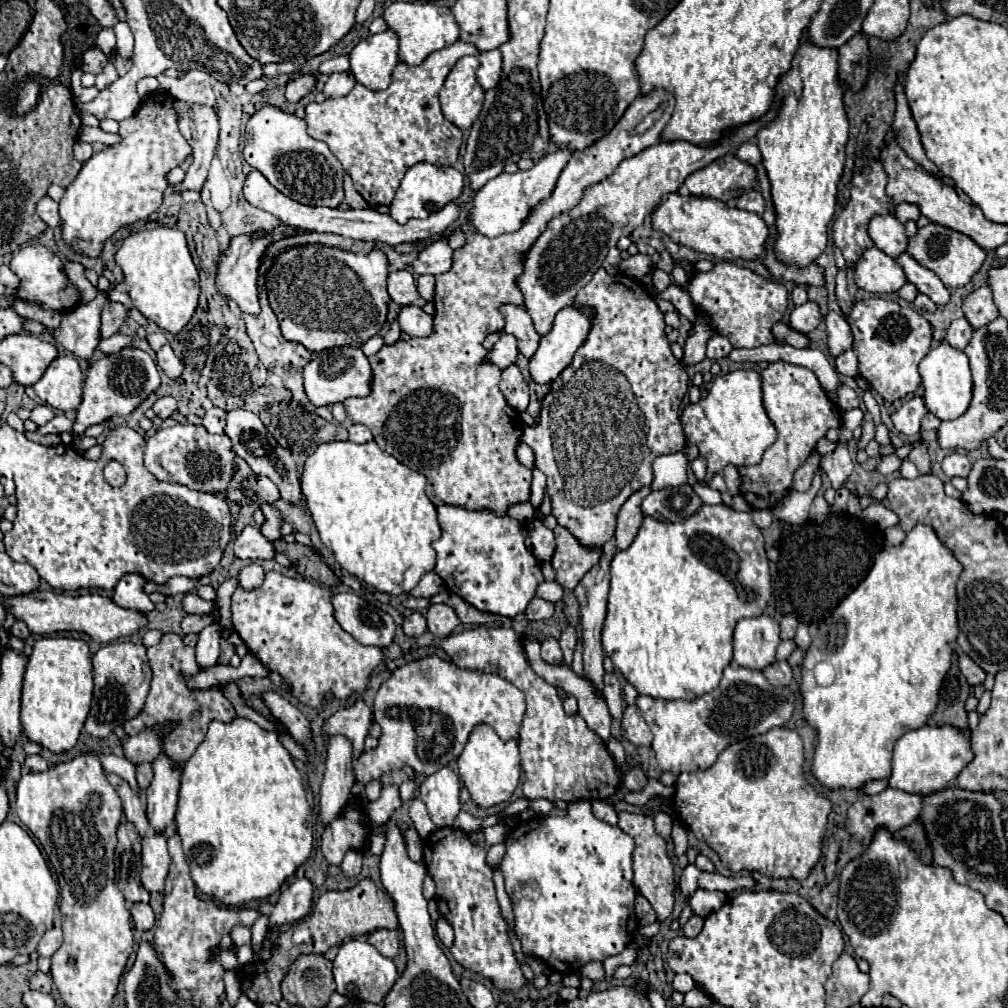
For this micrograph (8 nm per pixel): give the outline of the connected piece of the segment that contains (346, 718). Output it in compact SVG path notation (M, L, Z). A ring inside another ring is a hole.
M358 698L352 706L340 708L330 718L326 718L322 734L328 738L336 734L346 736L352 742L352 756L358 758L362 754L370 722L372 722L372 710L366 706L364 700Z

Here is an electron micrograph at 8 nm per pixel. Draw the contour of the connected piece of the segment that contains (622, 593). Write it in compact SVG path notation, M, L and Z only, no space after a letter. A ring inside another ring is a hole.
M702 504L702 508L698 508L698 512L694 516L690 516L686 522L676 522L676 524L658 522L658 520L644 520L640 530L638 530L638 536L634 538L630 548L620 550L614 556L610 574L612 576L610 576L610 592L608 592L608 614L606 614L606 622L604 622L604 628L602 628L604 652L610 656L614 668L620 670L620 674L638 690L638 694L650 696L650 698L662 698L662 700L680 700L680 698L682 700L694 700L694 698L700 698L702 694L718 688L720 678L722 678L722 670L732 660L732 634L734 634L736 622L740 618L760 616L772 597L769 560L766 558L766 552L764 552L762 532L754 524L750 512L738 512L738 510L732 510L726 504L716 504L716 506ZM744 540L754 542L752 552L742 550Z

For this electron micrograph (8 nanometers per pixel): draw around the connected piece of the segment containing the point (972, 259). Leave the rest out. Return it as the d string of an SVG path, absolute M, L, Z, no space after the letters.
M928 224L918 230L918 234L908 242L906 250L920 266L932 270L938 274L938 278L948 286L948 288L958 288L970 282L974 272L980 270L980 266L986 260L986 250L980 248L970 236L956 232L952 228L940 226L940 224Z

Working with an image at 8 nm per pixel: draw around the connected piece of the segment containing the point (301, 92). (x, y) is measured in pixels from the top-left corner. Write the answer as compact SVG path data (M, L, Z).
M304 74L304 76L300 76L298 80L286 84L284 98L286 98L288 102L298 102L300 98L304 98L304 96L310 92L312 86L314 86L314 78L312 78L310 74Z

